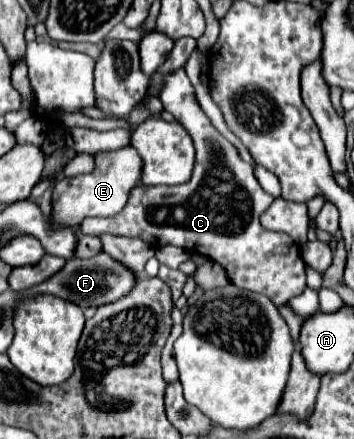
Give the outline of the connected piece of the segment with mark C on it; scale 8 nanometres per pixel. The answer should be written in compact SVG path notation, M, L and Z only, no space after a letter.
M177 70L163 80L159 98L165 110L171 112L193 138L197 156L191 180L179 186L139 184L129 192L129 200L119 214L83 220L79 230L93 236L109 232L115 236L141 238L153 248L173 244L203 254L221 264L229 282L237 288L265 294L275 306L287 304L305 290L305 264L301 260L301 248L291 236L265 230L259 224L259 216L271 206L273 196L259 186L253 168L239 158L235 146L223 138L205 116L185 70Z

